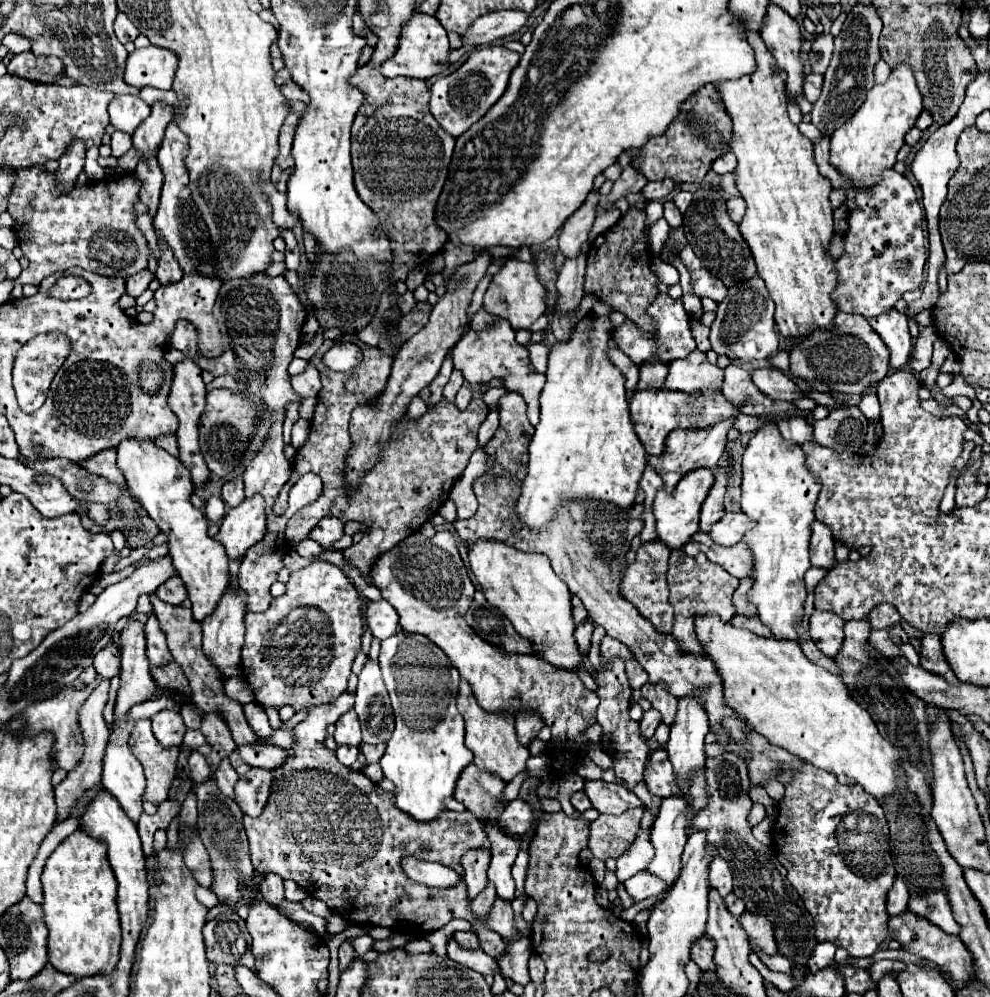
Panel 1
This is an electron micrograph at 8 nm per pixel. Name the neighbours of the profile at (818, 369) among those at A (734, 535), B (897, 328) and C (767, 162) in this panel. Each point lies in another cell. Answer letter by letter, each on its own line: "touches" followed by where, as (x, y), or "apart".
A: apart
B: touches (881, 340)
C: touches (821, 329)

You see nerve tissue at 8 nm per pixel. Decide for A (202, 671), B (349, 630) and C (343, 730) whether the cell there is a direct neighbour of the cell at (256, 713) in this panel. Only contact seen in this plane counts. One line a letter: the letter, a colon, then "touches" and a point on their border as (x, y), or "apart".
A: touches (248, 724)
B: touches (259, 704)
C: apart

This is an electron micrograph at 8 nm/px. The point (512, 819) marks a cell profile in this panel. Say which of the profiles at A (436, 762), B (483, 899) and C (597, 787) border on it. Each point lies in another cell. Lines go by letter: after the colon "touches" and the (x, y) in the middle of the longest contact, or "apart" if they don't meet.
A: apart
B: apart
C: apart

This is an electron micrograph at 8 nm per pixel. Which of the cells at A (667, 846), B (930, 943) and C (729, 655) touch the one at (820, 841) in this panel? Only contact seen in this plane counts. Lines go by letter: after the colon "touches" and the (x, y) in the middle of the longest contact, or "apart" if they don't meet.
A: apart
B: touches (887, 925)
C: touches (839, 781)

